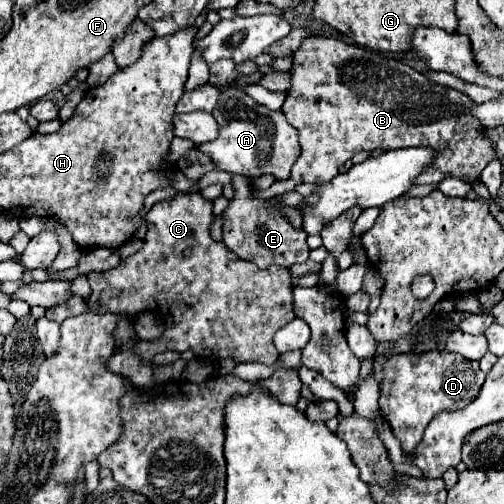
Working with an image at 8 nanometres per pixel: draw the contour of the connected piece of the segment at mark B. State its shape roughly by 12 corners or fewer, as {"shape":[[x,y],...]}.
{"shape":[[309,36],[281,112],[291,178],[357,152],[429,146],[473,184],[503,162],[475,102],[401,60]]}

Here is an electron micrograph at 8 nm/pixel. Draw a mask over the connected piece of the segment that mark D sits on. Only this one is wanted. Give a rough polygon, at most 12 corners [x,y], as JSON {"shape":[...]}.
{"shape":[[453,352],[387,360],[379,410],[403,454],[441,412],[471,404],[479,362]]}

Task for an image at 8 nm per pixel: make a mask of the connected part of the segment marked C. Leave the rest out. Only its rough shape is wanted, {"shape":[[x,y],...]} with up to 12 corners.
{"shape":[[199,192],[157,202],[143,248],[89,272],[97,312],[157,314],[141,358],[275,364],[287,268],[209,236]]}

